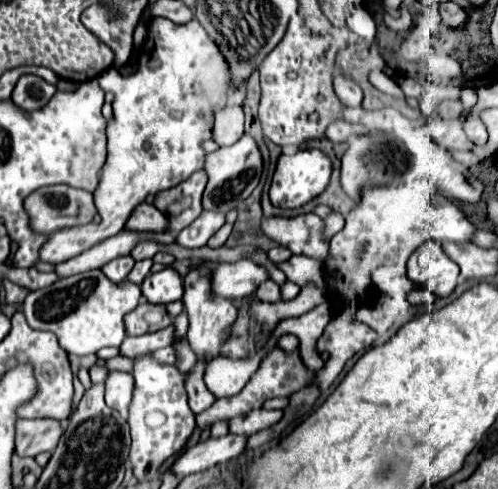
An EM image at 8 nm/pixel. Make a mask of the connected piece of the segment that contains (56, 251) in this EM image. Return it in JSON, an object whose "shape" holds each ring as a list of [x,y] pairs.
{"shape":[[[151,17],[145,55],[139,55],[139,71],[129,77],[117,77],[117,71],[120,74],[115,67],[109,67],[97,77],[103,91],[113,91],[115,95],[113,119],[107,123],[109,155],[107,163],[103,165],[99,185],[93,191],[95,207],[101,215],[101,221],[65,227],[57,233],[51,233],[39,249],[39,259],[45,263],[63,263],[93,247],[95,243],[119,233],[125,227],[125,221],[129,219],[131,211],[141,201],[145,201],[147,195],[155,195],[161,189],[179,185],[181,181],[185,181],[185,177],[189,177],[189,173],[203,169],[205,151],[201,149],[201,141],[213,137],[215,107],[225,107],[229,95],[229,69],[225,69],[225,59],[221,57],[217,45],[209,41],[209,35],[201,27],[201,23],[197,19],[191,19],[185,25],[177,25],[165,17]]]}

